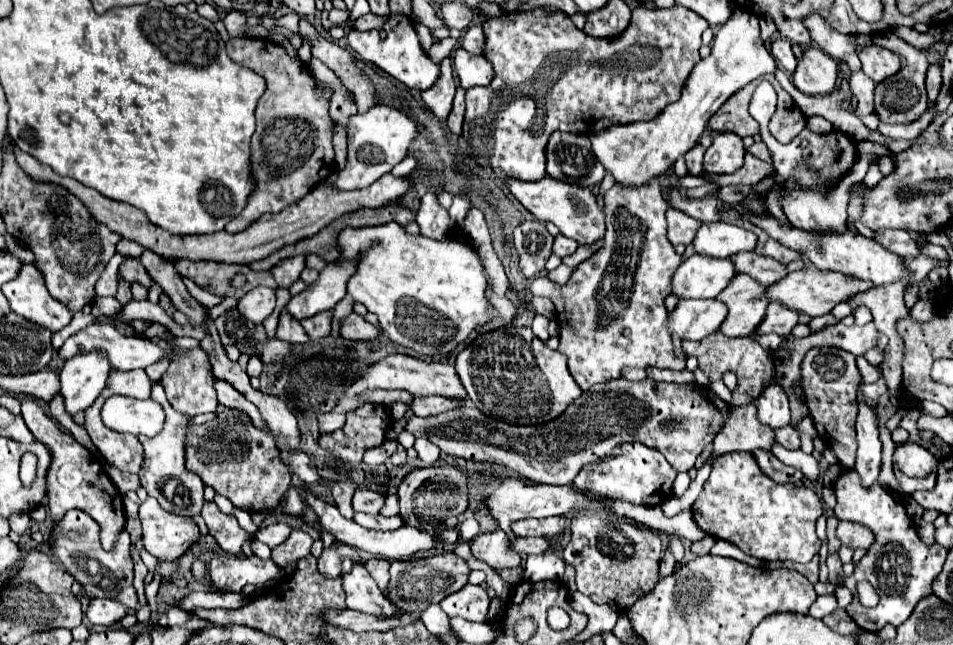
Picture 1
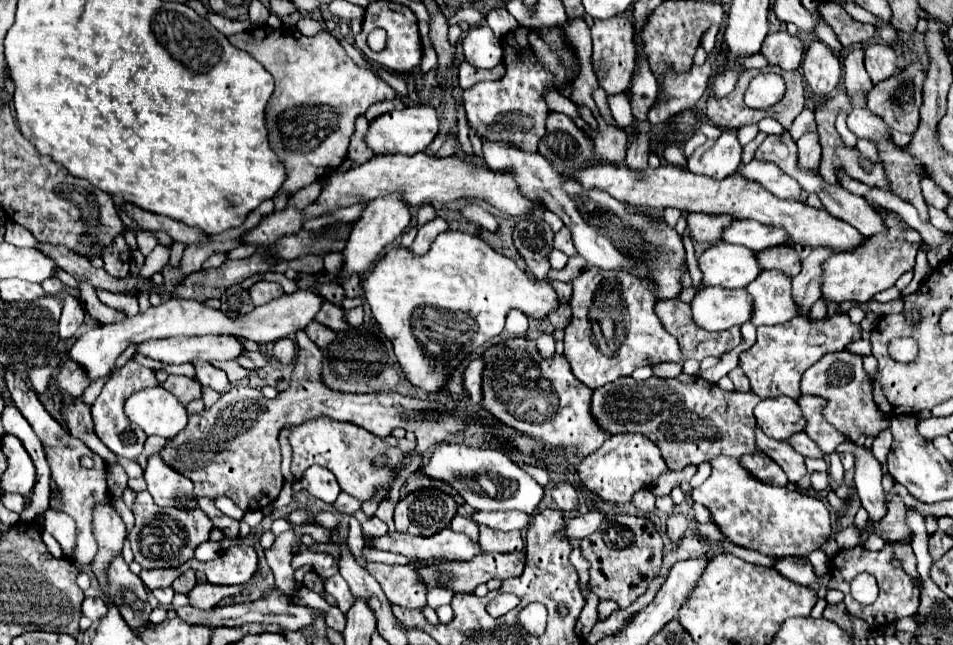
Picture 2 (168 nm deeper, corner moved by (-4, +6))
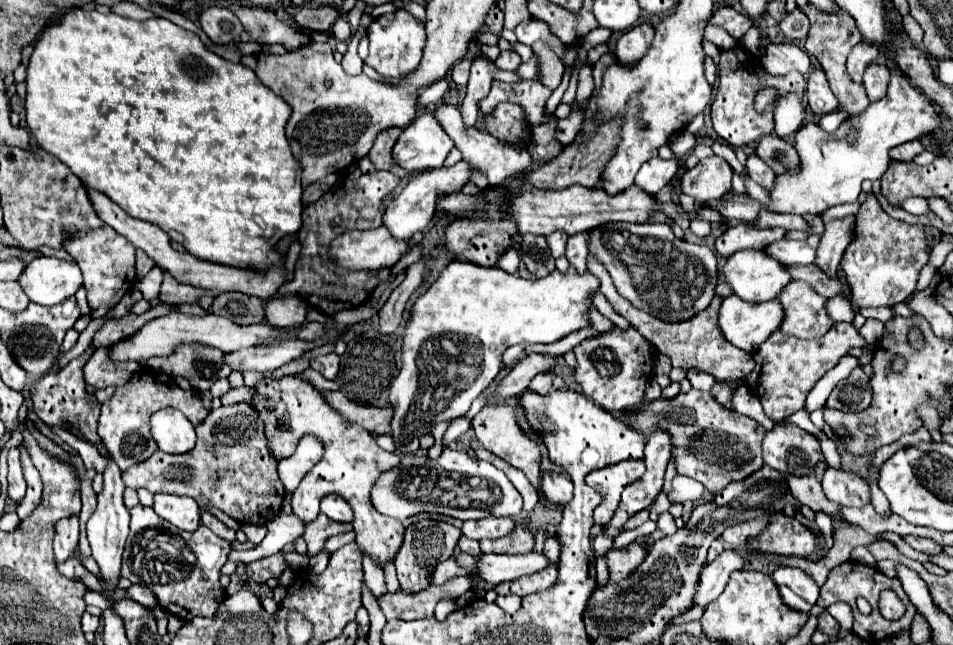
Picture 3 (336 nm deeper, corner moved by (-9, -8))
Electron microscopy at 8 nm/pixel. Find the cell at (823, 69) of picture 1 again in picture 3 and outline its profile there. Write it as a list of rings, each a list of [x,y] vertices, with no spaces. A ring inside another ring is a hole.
[[[815,70],[809,74],[805,94],[807,94],[807,104],[809,104],[811,112],[817,116],[835,112],[839,108],[839,102],[835,98],[835,94],[831,92],[823,70]]]

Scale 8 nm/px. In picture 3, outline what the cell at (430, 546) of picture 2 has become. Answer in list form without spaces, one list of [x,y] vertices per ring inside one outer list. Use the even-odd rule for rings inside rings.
[[[459,552],[457,562],[465,568],[479,568],[479,578],[489,582],[491,586],[497,586],[499,582],[511,582],[515,578],[523,578],[529,574],[535,574],[537,570],[547,568],[551,562],[547,556],[539,552],[519,554],[519,556],[507,556],[507,554],[483,554],[481,558],[469,556]]]

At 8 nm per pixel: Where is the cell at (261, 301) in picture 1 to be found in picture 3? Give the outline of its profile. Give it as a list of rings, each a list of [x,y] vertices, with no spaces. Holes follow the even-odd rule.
[[[287,296],[279,300],[271,300],[265,306],[265,316],[271,326],[277,328],[293,328],[305,322],[309,312],[309,304],[297,296]]]

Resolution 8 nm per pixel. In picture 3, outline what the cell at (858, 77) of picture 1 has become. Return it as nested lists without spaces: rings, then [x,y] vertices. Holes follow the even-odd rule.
[[[867,40],[859,42],[859,44],[851,50],[851,54],[849,54],[849,58],[847,58],[847,72],[849,72],[849,76],[851,76],[857,84],[861,84],[861,78],[863,78],[865,68],[867,68],[871,62],[875,62],[877,58],[879,58],[879,46],[877,46],[877,44],[867,42]]]

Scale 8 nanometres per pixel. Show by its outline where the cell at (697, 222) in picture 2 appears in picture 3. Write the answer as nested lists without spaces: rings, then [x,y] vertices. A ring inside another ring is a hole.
[[[733,224],[715,244],[717,254],[731,256],[745,248],[761,250],[787,234],[783,228],[759,228],[755,224]]]

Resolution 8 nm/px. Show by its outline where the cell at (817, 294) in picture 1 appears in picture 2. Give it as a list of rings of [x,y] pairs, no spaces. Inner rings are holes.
[[[880,214],[888,226],[886,234],[872,236],[862,248],[856,248],[848,254],[832,254],[826,264],[822,264],[822,298],[826,302],[868,302],[876,292],[882,292],[908,270],[914,268],[914,258],[918,252],[918,246],[922,244],[920,234],[910,228],[906,222]]]

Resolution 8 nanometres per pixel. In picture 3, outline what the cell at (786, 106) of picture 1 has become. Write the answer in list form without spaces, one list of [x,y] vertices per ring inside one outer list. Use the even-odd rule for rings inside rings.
[[[735,44],[729,50],[721,50],[721,60],[719,60],[719,88],[715,94],[715,100],[711,104],[711,120],[715,132],[727,140],[731,146],[743,146],[757,142],[759,138],[767,136],[773,132],[773,108],[767,108],[765,112],[757,112],[753,108],[755,96],[763,88],[775,88],[777,94],[787,94],[795,92],[803,96],[805,92],[805,80],[799,72],[791,72],[785,76],[771,76],[767,70],[763,70],[761,62],[757,56],[747,54],[743,46]]]

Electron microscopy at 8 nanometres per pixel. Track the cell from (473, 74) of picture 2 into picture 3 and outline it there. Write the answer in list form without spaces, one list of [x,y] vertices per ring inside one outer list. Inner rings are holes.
[[[495,80],[491,86],[491,92],[485,100],[481,100],[481,114],[491,114],[497,102],[511,102],[519,104],[525,110],[525,118],[537,126],[547,122],[549,118],[543,116],[543,108],[547,98],[551,96],[551,90],[535,80],[523,80],[517,84],[507,84],[501,80]]]

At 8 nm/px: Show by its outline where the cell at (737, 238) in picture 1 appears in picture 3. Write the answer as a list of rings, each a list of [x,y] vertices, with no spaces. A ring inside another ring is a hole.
[[[779,240],[767,246],[767,254],[777,258],[779,262],[793,266],[793,264],[813,264],[817,254],[815,248],[811,248],[807,242],[797,242],[797,240]]]

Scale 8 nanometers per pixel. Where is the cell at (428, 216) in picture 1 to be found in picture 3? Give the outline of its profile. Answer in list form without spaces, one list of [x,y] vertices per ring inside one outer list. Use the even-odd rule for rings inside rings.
[[[423,260],[409,266],[407,278],[393,290],[393,294],[389,296],[389,300],[381,308],[381,312],[379,312],[379,330],[381,330],[383,336],[389,336],[399,328],[399,324],[403,320],[403,310],[405,310],[411,294],[423,282],[423,272],[425,272]]]

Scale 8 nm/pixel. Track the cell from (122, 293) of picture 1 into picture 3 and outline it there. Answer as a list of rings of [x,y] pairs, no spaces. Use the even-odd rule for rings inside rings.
[[[101,226],[95,230],[83,230],[79,234],[67,234],[67,242],[63,242],[63,248],[79,268],[83,270],[85,276],[85,290],[87,290],[87,302],[91,308],[91,318],[103,318],[119,300],[137,284],[137,274],[135,274],[135,248],[133,244],[117,234],[111,226]]]

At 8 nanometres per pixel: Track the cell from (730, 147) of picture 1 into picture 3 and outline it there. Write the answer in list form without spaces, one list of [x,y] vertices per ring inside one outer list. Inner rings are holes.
[[[711,156],[681,176],[681,194],[691,196],[695,202],[721,198],[731,190],[731,178],[731,166],[723,158]]]

